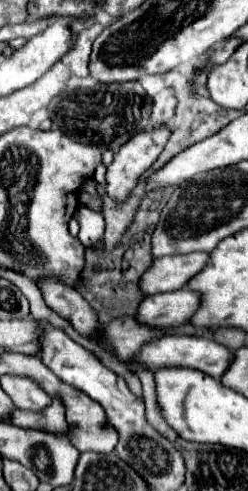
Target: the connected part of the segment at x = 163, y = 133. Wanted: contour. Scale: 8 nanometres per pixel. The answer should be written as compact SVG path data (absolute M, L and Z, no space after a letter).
M162 125L134 135L116 151L114 161L108 165L106 173L106 191L114 203L124 203L130 197L138 177L142 177L152 167L152 161L158 159L168 137L170 129Z

